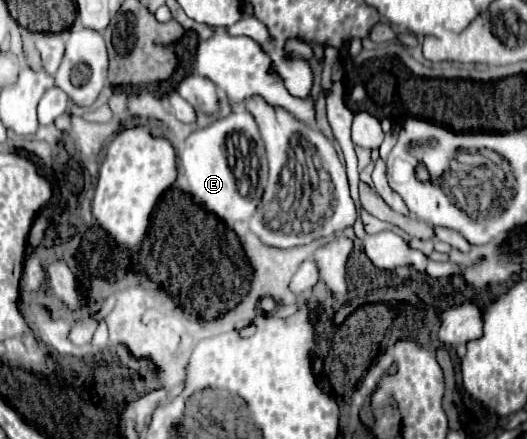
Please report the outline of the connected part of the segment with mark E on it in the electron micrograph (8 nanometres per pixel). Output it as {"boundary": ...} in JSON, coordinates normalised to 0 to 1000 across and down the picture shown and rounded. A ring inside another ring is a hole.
{"boundary":[[[448,253],[448,257],[436,257],[433,267],[421,267],[421,271],[410,271],[406,280],[383,289],[383,294],[372,294],[349,326],[349,344],[338,353],[338,385],[342,394],[353,403],[357,421],[361,421],[361,435],[364,444],[402,485],[410,485],[421,503],[471,503],[482,481],[486,481],[486,467],[493,458],[493,440],[497,431],[505,426],[505,408],[509,408],[509,371],[505,371],[505,344],[501,344],[501,326],[497,326],[497,312],[490,303],[490,285],[482,276],[482,267],[471,257],[471,253]],[[440,298],[459,298],[463,308],[471,308],[471,317],[482,321],[482,344],[490,353],[490,367],[493,367],[493,412],[490,412],[490,435],[482,449],[463,449],[455,444],[452,426],[448,426],[448,403],[429,367],[429,308],[440,303]]]}

